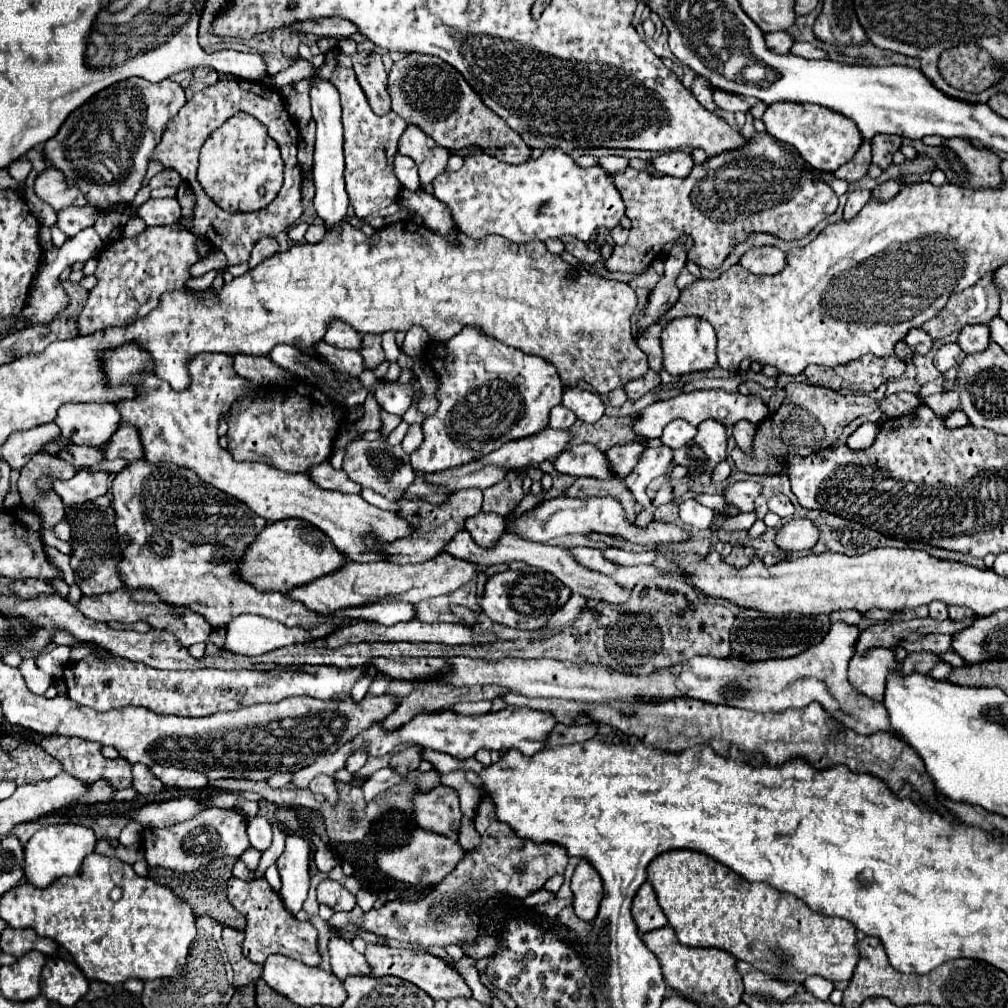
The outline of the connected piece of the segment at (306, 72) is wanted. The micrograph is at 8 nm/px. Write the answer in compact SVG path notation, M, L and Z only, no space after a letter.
M296 59L296 63L294 63L292 67L280 71L280 73L274 75L272 79L274 79L276 85L282 85L282 87L284 87L284 85L290 85L290 83L296 83L296 81L300 81L300 79L310 77L314 71L316 71L316 67L314 67L310 61L306 61L306 59Z

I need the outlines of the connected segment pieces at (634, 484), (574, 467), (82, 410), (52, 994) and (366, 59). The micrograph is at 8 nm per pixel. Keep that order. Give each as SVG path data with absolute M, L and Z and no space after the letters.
M666 445L644 451L636 469L626 477L626 485L628 485L628 489L632 489L632 493L640 505L650 505L648 497L644 495L644 489L654 477L668 473L672 461L674 461L674 451Z
M590 443L564 449L556 459L556 469L574 477L596 477L604 481L614 479L606 453L602 453Z
M64 403L54 423L72 443L102 447L118 429L120 417L112 403Z
M60 957L46 959L40 983L42 983L42 995L66 1007L72 1007L88 991L88 983L82 971L74 963L68 963Z
M362 51L352 57L352 63L354 63L358 83L364 89L374 113L378 113L378 115L388 113L390 111L390 95L386 89L388 73L386 73L380 57L370 51Z

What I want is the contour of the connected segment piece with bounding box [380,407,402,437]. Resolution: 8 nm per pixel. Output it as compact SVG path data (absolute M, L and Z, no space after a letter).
M380 407L380 417L382 417L382 429L380 429L380 433L382 433L382 437L388 437L388 425L400 425L400 417L396 417L396 415L390 415L388 411L384 411L382 407Z

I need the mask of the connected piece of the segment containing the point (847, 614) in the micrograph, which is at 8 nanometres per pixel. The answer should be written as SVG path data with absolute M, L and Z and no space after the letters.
M841 610L831 613L830 621L831 623L835 623L836 621L844 621L849 625L855 625L860 622L862 617L862 614L857 610Z

